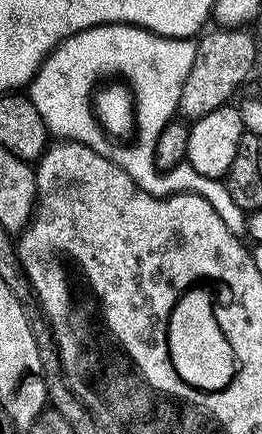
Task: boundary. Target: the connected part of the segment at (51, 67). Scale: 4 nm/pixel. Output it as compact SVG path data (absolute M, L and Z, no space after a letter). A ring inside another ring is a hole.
M98 24L95 28L86 28L77 34L73 34L69 38L65 38L46 56L43 60L43 65L37 70L37 74L32 78L29 85L29 95L33 106L37 106L37 114L41 114L41 118L45 122L48 133L52 137L62 138L64 140L72 140L73 142L81 142L85 146L89 146L93 150L97 150L97 154L101 154L105 158L109 158L117 166L121 166L121 170L125 170L135 183L140 186L150 185L151 172L155 168L155 151L157 150L157 138L161 134L161 130L165 130L165 126L169 121L176 119L179 110L179 99L181 98L181 86L185 86L185 78L189 78L189 70L193 70L193 58L195 57L196 41L188 38L182 40L181 38L169 38L167 36L158 36L156 32L148 32L146 28L137 28L133 24ZM104 78L118 78L120 81L126 83L131 90L131 95L135 97L135 126L137 129L137 137L139 136L139 144L127 144L131 142L113 142L112 137L108 136L103 131L103 127L99 124L99 120L95 116L93 104L93 93L96 91L97 85Z

